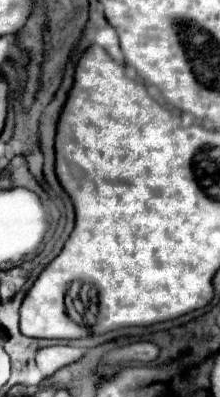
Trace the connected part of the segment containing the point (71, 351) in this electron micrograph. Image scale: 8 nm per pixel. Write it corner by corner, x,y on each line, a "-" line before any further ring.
69,345
43,347
37,351
37,367
43,373
43,377
49,377
57,369
61,369
69,363
75,363
81,357
83,357
83,349
79,349
79,347
69,347

